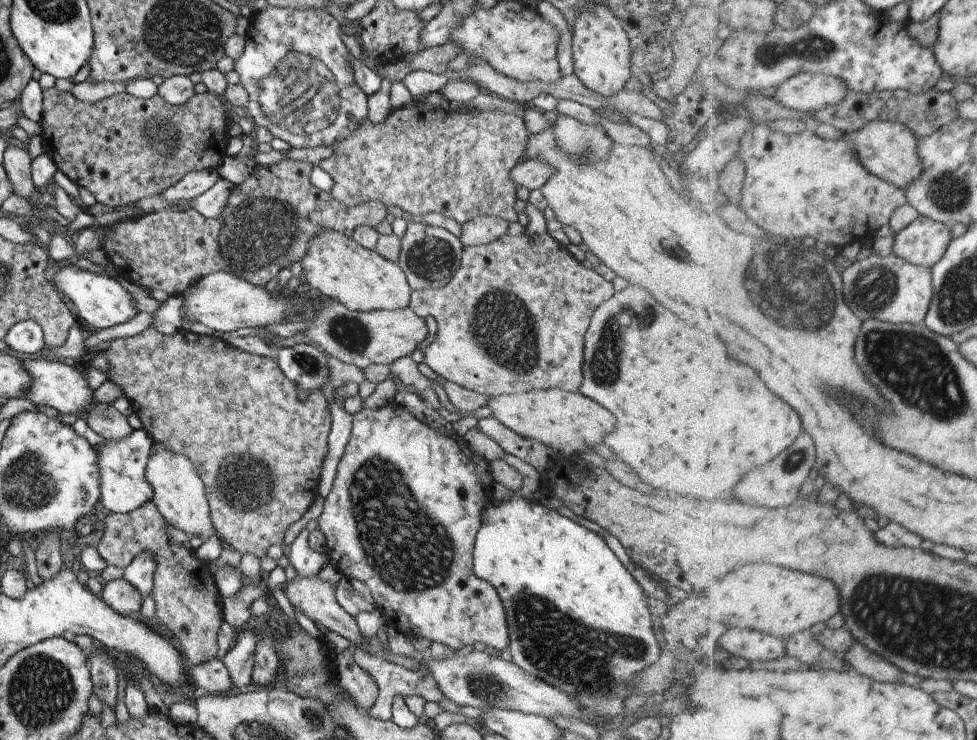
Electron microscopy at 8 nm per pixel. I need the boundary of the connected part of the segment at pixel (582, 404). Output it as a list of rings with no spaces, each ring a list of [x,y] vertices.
[[[555,387],[544,391],[525,391],[524,393],[499,395],[489,398],[486,406],[492,410],[495,420],[498,420],[519,436],[536,440],[548,446],[558,457],[574,457],[578,453],[585,452],[585,450],[593,451],[593,446],[603,443],[603,437],[615,427],[615,418],[603,406],[579,392],[570,393]]]

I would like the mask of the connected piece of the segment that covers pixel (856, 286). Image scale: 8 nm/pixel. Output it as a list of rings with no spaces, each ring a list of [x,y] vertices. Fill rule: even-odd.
[[[893,252],[886,256],[874,253],[850,264],[842,271],[842,279],[847,304],[861,320],[876,318],[892,323],[918,325],[925,322],[935,296],[933,268],[913,264]]]

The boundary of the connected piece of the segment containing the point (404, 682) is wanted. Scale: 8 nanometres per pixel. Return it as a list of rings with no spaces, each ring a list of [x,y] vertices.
[[[359,647],[354,648],[354,660],[368,675],[374,680],[378,688],[376,698],[373,704],[367,710],[367,715],[379,721],[389,721],[391,717],[392,698],[395,696],[415,695],[424,698],[426,701],[439,702],[445,698],[444,694],[439,690],[435,679],[431,676],[431,672],[425,670],[423,666],[417,671],[405,669],[401,665],[385,661],[381,656],[368,655]]]

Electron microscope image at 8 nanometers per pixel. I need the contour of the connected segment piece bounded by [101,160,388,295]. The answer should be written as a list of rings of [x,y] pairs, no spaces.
[[[283,160],[278,164],[270,166],[261,165],[258,169],[250,172],[249,176],[241,184],[234,185],[229,194],[226,208],[220,213],[220,216],[215,219],[204,218],[191,207],[189,209],[185,209],[184,211],[152,210],[150,213],[143,214],[141,216],[135,216],[135,218],[129,218],[129,220],[119,221],[113,224],[113,226],[109,226],[112,228],[112,233],[103,241],[101,250],[103,250],[103,252],[106,254],[109,262],[113,264],[119,275],[129,279],[131,283],[149,290],[161,289],[168,294],[179,295],[202,276],[214,273],[215,271],[233,273],[235,276],[247,279],[251,284],[263,287],[265,284],[267,284],[267,282],[269,282],[269,280],[271,280],[271,278],[275,278],[279,270],[281,270],[283,267],[289,268],[291,262],[300,260],[300,258],[303,256],[303,253],[306,253],[306,250],[308,249],[308,242],[310,241],[310,238],[317,231],[320,231],[321,229],[333,229],[337,232],[342,232],[345,236],[350,237],[352,232],[358,226],[365,225],[375,228],[386,216],[388,206],[384,205],[381,200],[367,200],[367,202],[356,204],[352,207],[347,207],[346,205],[341,204],[339,201],[336,201],[330,195],[330,193],[326,193],[315,188],[309,181],[311,167],[311,164],[305,161],[299,162],[291,160]]]

